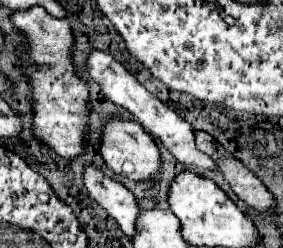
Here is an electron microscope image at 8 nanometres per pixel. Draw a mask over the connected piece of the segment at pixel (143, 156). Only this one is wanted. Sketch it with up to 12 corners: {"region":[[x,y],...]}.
{"region":[[110,119],[106,165],[136,183],[154,181],[160,151],[138,123]]}

